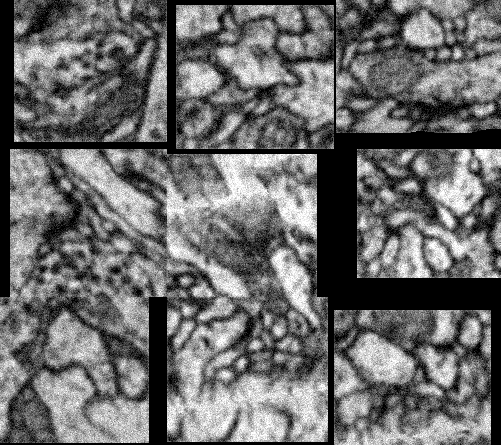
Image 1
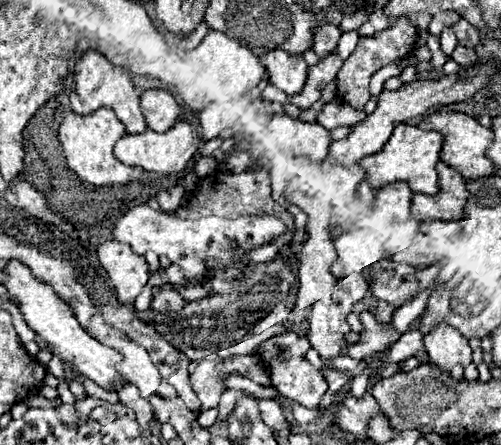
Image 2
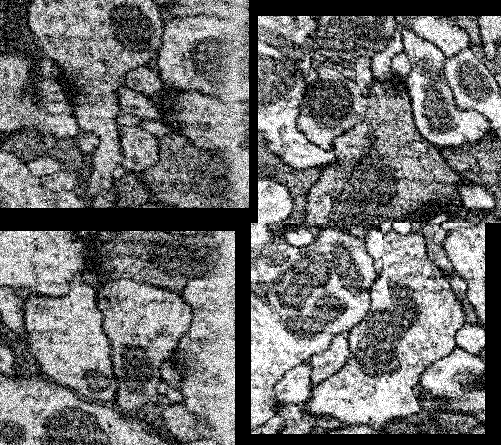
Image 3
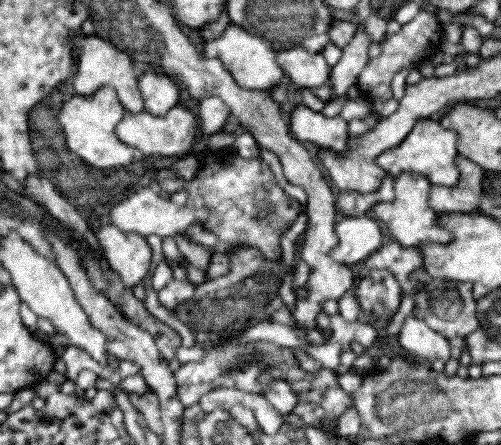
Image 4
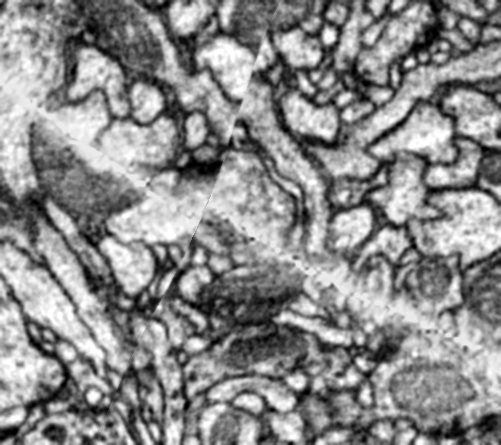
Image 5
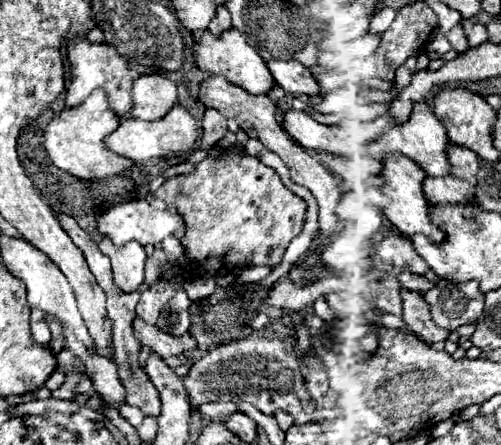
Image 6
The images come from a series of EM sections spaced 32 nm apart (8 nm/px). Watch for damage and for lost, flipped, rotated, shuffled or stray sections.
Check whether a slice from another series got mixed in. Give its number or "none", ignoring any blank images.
3

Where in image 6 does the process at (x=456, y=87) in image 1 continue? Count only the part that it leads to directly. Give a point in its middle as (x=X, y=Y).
(x=400, y=386)

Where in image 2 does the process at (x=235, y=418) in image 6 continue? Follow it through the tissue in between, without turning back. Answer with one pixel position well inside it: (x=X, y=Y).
(x=275, y=418)

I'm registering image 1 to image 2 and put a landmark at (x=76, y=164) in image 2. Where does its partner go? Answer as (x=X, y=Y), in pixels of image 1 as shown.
(x=221, y=166)

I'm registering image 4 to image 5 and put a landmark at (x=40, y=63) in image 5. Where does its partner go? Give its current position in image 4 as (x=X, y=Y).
(x=43, y=52)

